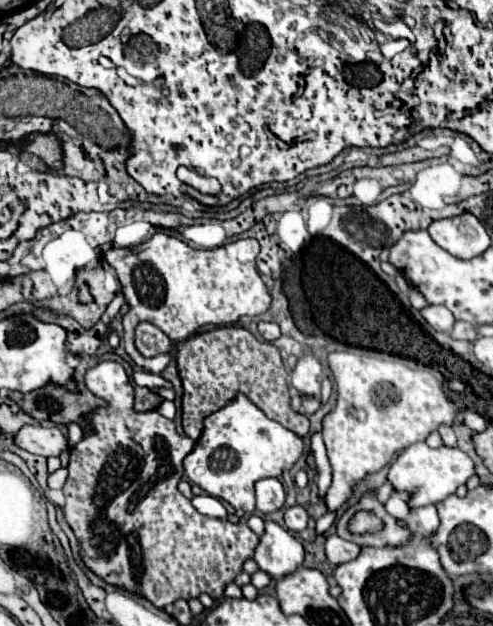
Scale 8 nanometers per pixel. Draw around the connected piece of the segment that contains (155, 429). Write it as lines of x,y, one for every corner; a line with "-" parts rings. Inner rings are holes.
98,363
86,373
84,383
96,397
108,401
108,407
96,409
96,413
90,417
94,433
86,433
84,439
70,449
68,479
62,489
66,497
64,519
80,543
84,565
104,583
134,595
142,595
158,609
164,609
176,599
190,601
200,597
200,593
220,599
224,595
224,587
242,571
242,563
254,557
254,549
260,543
258,535
246,523
234,525
230,521
220,521
198,513
190,499
178,491
178,481
184,475
182,461
196,443
190,437
178,435
174,421
164,419
160,413
136,413
132,409
132,385
120,363
-
156,475
160,475
160,483
150,483

